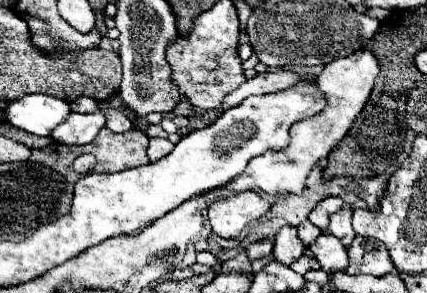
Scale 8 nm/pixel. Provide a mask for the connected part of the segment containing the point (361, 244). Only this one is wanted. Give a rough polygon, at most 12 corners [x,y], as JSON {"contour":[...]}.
{"contour":[[356,236],[346,274],[386,276],[394,262],[376,238]]}

